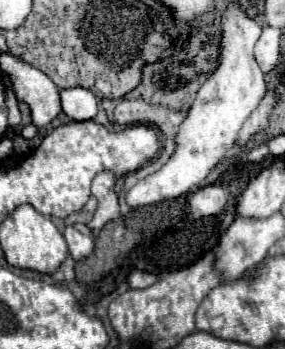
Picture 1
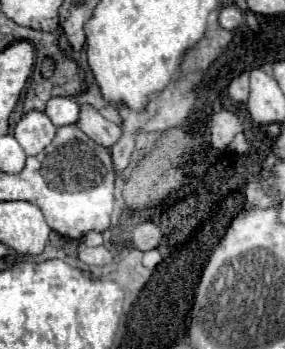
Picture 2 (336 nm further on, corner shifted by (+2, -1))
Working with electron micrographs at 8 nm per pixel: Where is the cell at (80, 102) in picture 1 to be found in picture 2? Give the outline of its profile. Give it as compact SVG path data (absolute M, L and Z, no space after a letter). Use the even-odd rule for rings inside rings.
M52 98L48 100L44 112L54 126L68 126L68 124L76 124L80 106L70 98Z

